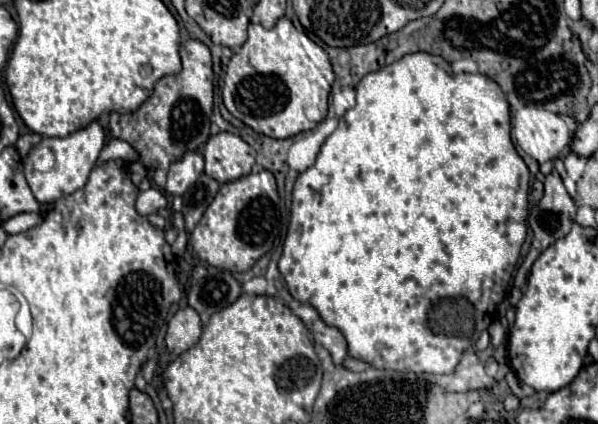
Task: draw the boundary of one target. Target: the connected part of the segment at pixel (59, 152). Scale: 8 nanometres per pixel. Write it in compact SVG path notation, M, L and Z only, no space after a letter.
M93 120L89 126L73 132L73 134L69 134L69 136L65 136L65 138L42 138L37 146L41 145L52 151L55 158L55 166L47 171L36 171L33 162L31 162L30 158L28 159L28 155L33 155L34 148L22 159L24 175L27 182L29 182L29 186L31 186L31 190L33 190L33 194L35 194L35 198L37 198L41 204L49 204L49 202L55 202L55 200L59 200L59 198L63 198L63 196L69 196L69 194L73 194L75 190L83 188L83 186L87 184L87 178L89 178L93 166L97 164L97 158L99 158L99 152L101 152L101 148L103 148L103 144L105 144L105 138L107 138L107 134L105 134L103 126L99 124L99 120Z

